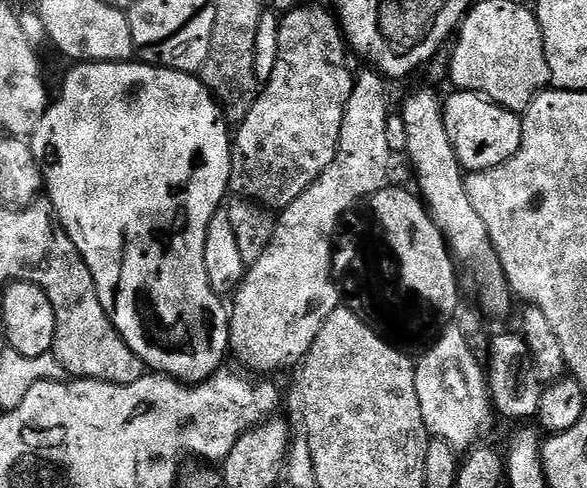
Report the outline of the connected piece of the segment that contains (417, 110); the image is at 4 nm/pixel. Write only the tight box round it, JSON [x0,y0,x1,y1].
[401,86,513,315]

